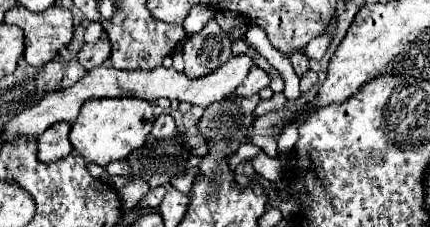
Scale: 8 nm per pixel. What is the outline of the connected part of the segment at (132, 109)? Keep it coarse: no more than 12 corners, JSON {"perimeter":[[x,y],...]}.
{"perimeter":[[91,99],[71,127],[73,149],[107,165],[143,147],[153,105]]}

